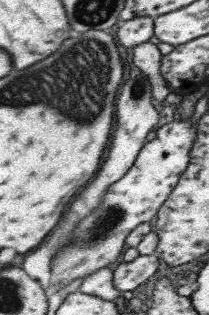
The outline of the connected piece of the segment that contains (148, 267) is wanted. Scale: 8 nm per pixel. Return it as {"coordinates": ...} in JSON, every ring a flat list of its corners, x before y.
{"coordinates":[[139,255,133,261,121,262,113,271,114,286,121,292,136,290,163,267,155,255]]}

